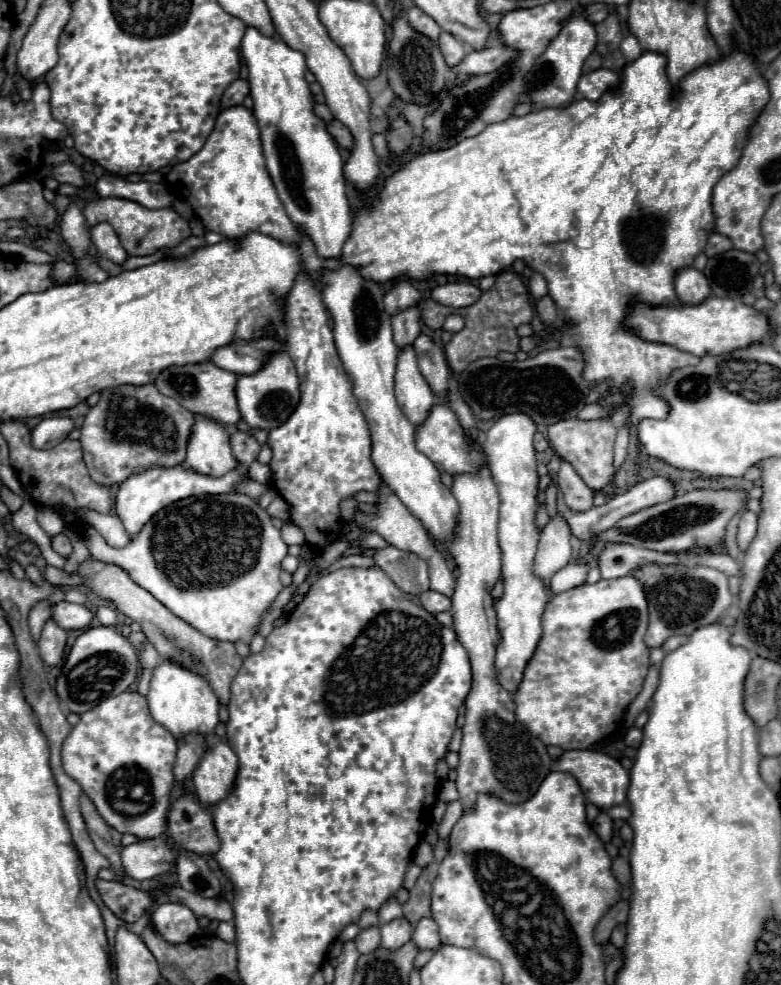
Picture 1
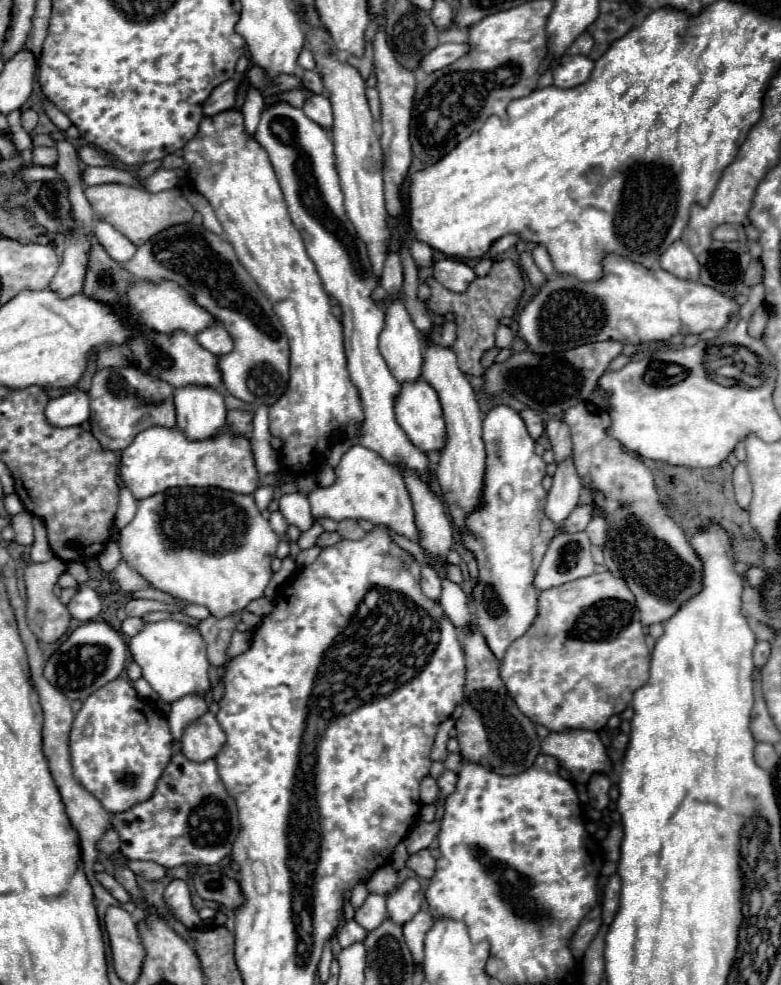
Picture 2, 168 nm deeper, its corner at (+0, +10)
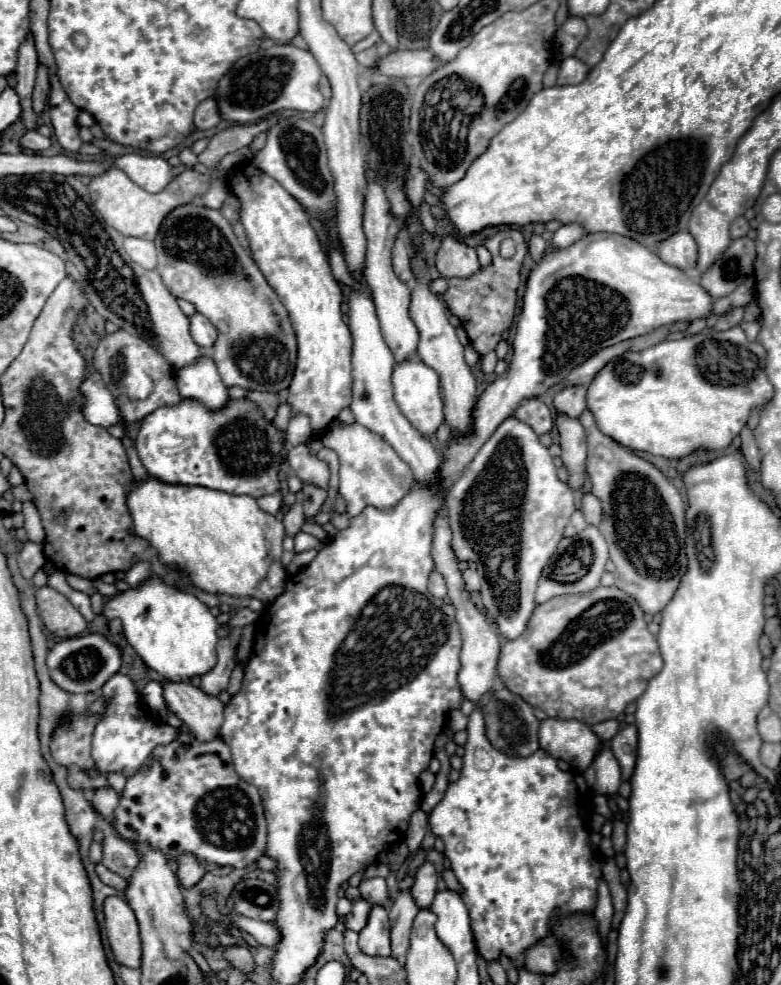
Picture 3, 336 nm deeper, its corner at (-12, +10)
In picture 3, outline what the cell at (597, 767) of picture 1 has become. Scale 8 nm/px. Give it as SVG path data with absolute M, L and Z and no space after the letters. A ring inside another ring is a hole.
M547 717L539 723L541 749L569 763L575 771L583 773L595 757L601 741L599 737L577 719Z

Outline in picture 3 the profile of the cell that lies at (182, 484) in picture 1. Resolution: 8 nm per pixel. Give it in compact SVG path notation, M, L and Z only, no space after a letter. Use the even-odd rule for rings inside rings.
M247 397L229 399L229 403L217 411L207 409L199 399L181 399L181 403L173 407L159 407L141 421L139 435L135 439L139 459L151 477L165 483L201 485L233 495L251 495L255 499L277 493L281 489L279 465L283 461L283 445L285 433L277 429L271 421L267 421L263 411L259 415L259 407L255 403L249 403ZM223 435L227 435L227 449L223 449L223 445L219 447L219 439L223 439Z

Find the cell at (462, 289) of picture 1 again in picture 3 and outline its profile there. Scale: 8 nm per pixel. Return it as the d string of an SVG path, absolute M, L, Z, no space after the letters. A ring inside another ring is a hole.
M451 235L441 239L441 247L437 251L437 271L443 277L469 277L479 269L481 265L473 247L457 241Z

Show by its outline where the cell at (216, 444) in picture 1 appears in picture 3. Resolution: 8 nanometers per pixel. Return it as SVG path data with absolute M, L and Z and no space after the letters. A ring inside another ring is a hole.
M203 353L197 363L181 367L177 371L177 387L181 397L193 397L203 401L209 409L221 409L227 403L227 387L223 385L217 365Z

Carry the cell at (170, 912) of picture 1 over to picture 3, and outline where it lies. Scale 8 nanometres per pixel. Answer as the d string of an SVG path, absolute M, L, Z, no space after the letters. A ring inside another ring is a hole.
M179 855L177 865L179 865L177 877L183 887L193 887L205 873L203 865L199 863L199 859L195 855Z

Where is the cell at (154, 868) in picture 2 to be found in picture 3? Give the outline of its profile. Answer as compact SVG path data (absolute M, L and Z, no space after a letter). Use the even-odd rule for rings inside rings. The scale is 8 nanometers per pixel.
M99 815L99 829L105 835L105 839L103 839L103 861L101 863L107 869L111 869L113 873L119 873L121 877L129 877L131 871L135 869L137 861L139 861L137 851L127 841L123 841L101 815Z

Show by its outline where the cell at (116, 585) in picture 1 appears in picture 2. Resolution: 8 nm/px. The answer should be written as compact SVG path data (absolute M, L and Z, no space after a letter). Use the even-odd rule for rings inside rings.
M207 617L201 619L197 625L193 625L193 629L205 639L207 655L213 667L223 667L229 661L227 647L235 631L235 625L237 625L235 617L225 617L225 619Z

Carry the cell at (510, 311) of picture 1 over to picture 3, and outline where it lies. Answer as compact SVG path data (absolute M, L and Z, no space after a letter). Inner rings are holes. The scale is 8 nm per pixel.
M501 229L501 231L485 237L483 243L493 255L491 265L481 267L481 271L477 271L477 275L471 275L469 279L449 279L449 289L443 293L443 299L449 307L449 311L455 317L459 317L459 321L463 321L469 341L479 355L493 351L495 345L501 341L501 333L507 327L511 327L511 323L513 323L515 303L517 303L517 287L519 287L519 269L521 269L525 253L527 253L527 243L517 229ZM505 237L511 237L517 243L517 253L511 259L503 259L499 255L499 243Z

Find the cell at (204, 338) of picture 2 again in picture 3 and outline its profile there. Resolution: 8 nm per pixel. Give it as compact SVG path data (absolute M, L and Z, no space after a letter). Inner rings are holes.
M193 313L189 317L189 325L191 325L189 331L191 331L193 341L203 349L211 349L217 337L217 329L209 323L209 319L205 319L205 315L201 313Z

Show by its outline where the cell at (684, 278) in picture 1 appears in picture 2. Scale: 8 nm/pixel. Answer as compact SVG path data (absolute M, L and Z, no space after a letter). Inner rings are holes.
M675 241L661 255L661 269L679 279L697 281L697 257L689 251L689 247L683 241Z

